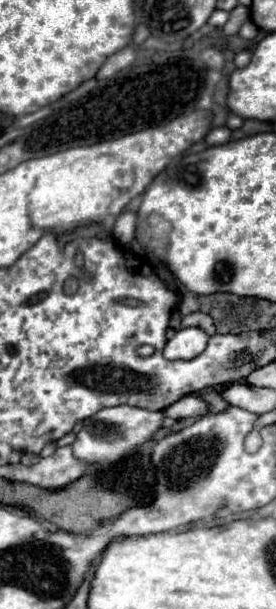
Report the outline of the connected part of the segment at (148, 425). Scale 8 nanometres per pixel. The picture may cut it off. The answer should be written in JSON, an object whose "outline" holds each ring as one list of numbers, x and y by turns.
{"outline":[[128,405,100,409,98,413,94,413,92,417,88,417,82,423,82,429,76,435,76,441,72,443,74,455,78,459,90,461,90,463,118,461,126,453,130,453,136,445,142,445,148,439,152,439,154,431,160,427,162,419,164,419,164,413,160,413,160,411,154,413,154,411,146,411,146,409,138,409,138,407,128,407]]}

